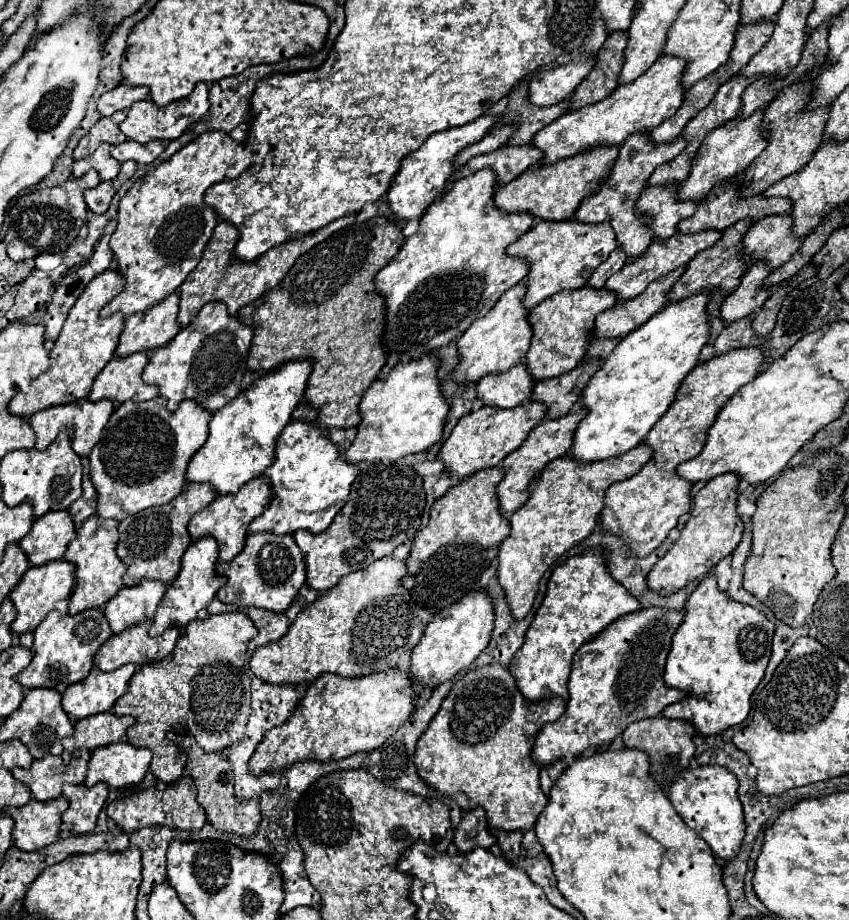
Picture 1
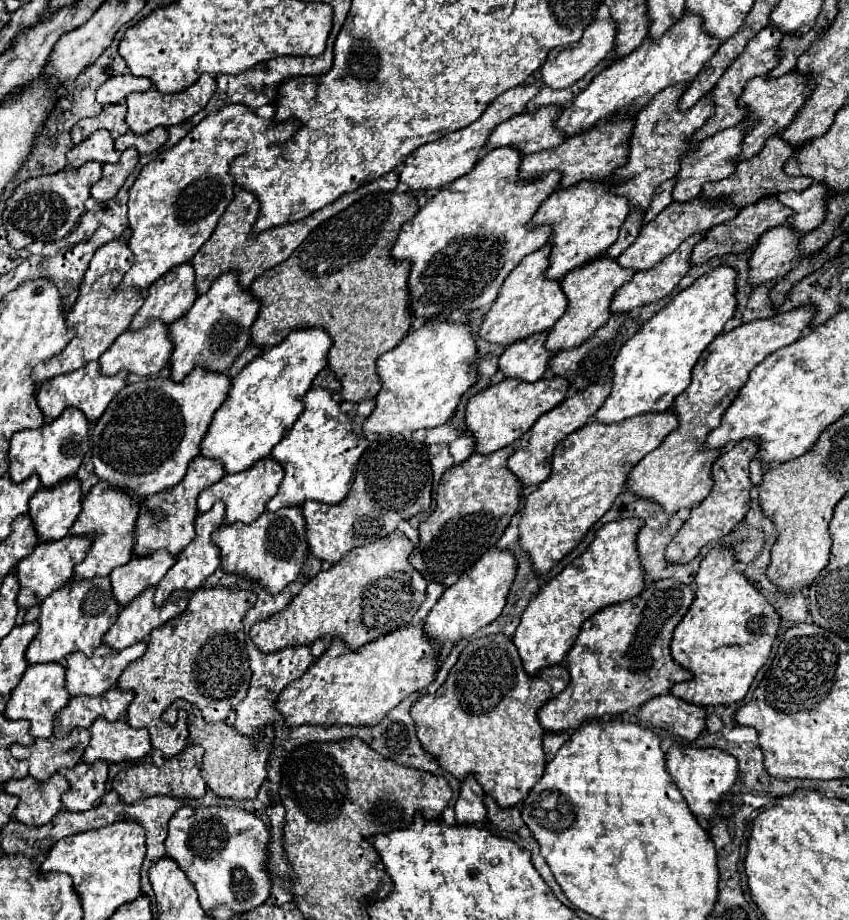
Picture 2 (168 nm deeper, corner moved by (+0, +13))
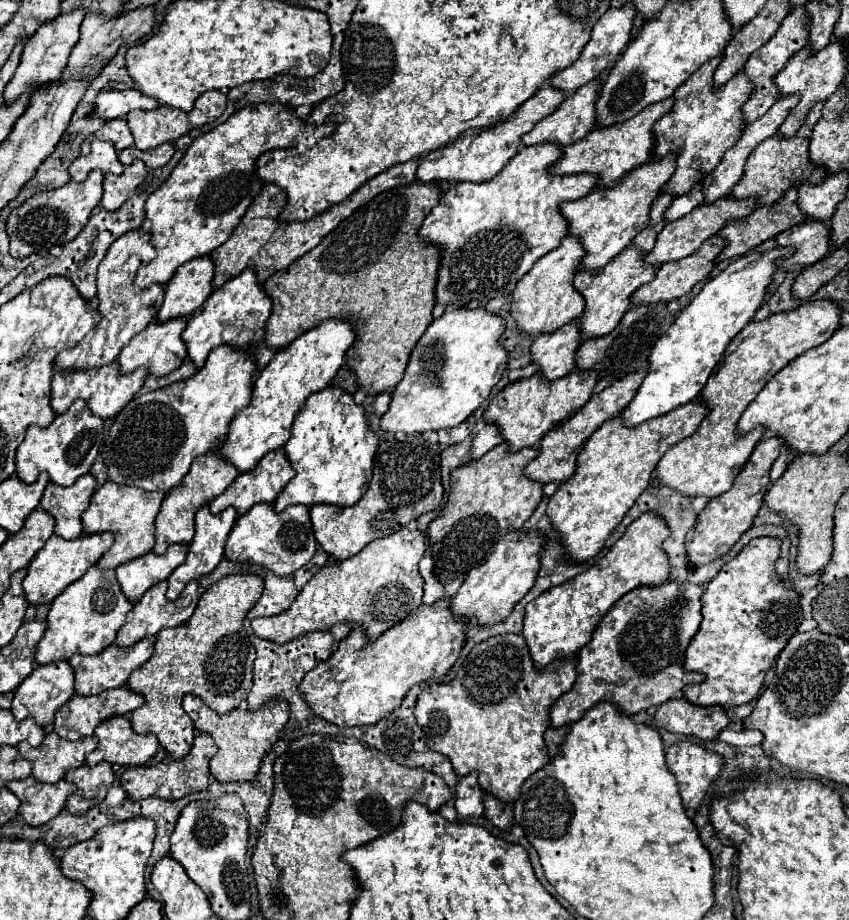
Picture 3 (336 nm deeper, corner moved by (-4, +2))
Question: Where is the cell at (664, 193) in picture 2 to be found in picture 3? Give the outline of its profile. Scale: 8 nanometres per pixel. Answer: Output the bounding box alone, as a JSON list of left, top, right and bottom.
[666,185,704,221]

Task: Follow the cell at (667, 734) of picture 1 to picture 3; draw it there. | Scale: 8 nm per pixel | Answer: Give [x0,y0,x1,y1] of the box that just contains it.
[654,699,730,741]

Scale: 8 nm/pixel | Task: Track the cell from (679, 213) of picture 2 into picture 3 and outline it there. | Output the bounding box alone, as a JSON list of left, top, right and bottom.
[646,197,758,265]

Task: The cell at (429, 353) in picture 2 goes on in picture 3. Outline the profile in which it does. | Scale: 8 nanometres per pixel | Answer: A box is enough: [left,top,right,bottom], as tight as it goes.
[382,307,508,435]

